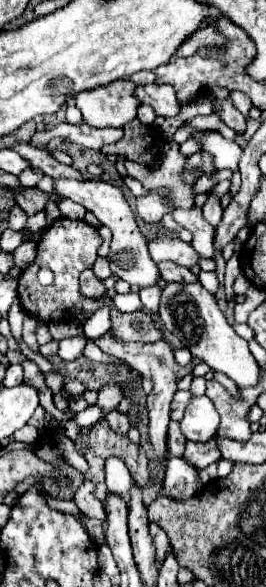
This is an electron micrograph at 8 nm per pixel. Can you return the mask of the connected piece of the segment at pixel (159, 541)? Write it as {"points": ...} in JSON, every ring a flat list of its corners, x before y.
{"points":[[150,525,150,535,152,535,152,543,156,547,156,563,160,563,168,555,170,539,168,539,168,535,164,533,164,529,160,525]]}

